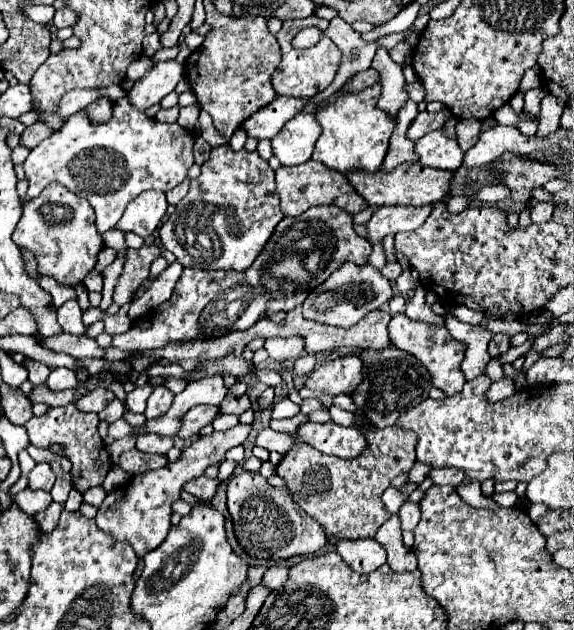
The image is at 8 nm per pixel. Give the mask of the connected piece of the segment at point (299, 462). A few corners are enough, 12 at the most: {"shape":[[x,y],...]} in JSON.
{"shape":[[369,426],[339,460],[297,444],[277,466],[329,538],[373,538],[417,436]]}

